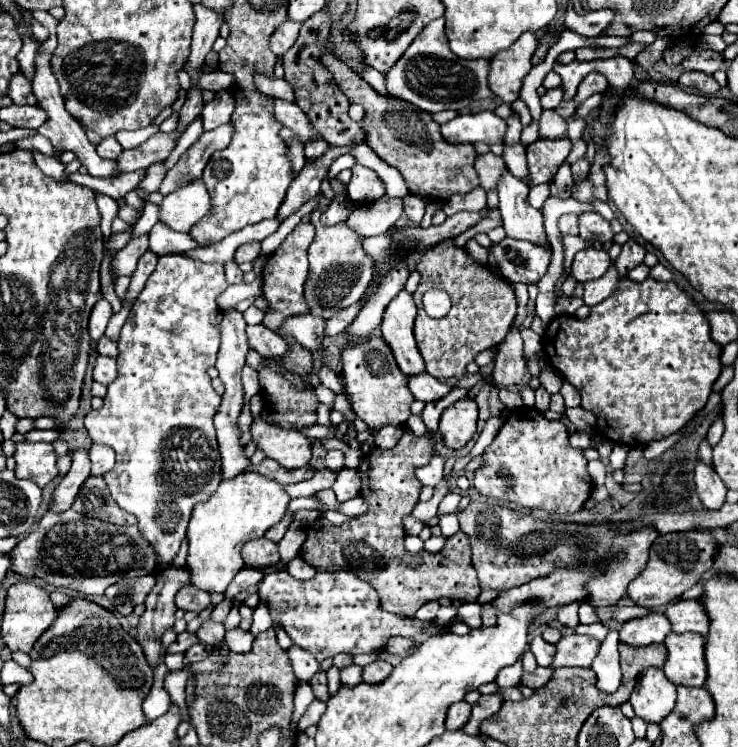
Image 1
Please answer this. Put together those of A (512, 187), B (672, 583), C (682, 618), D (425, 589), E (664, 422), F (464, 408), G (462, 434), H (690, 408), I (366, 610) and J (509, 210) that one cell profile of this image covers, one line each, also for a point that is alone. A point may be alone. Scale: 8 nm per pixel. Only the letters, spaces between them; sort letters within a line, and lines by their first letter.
A J
B
C
D
E H
F G
I

